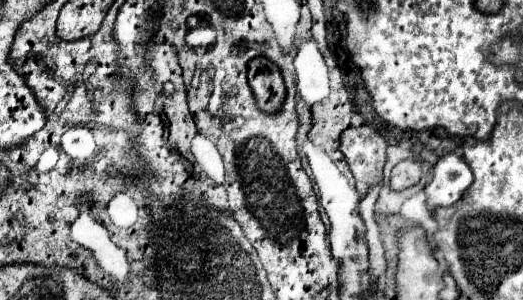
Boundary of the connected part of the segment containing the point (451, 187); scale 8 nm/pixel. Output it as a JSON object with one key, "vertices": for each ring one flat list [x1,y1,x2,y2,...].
{"vertices":[[455,153,443,155,433,167,433,179,425,187,427,207,433,211,437,207,449,207,461,199,465,189,473,183,473,173,469,165]]}

